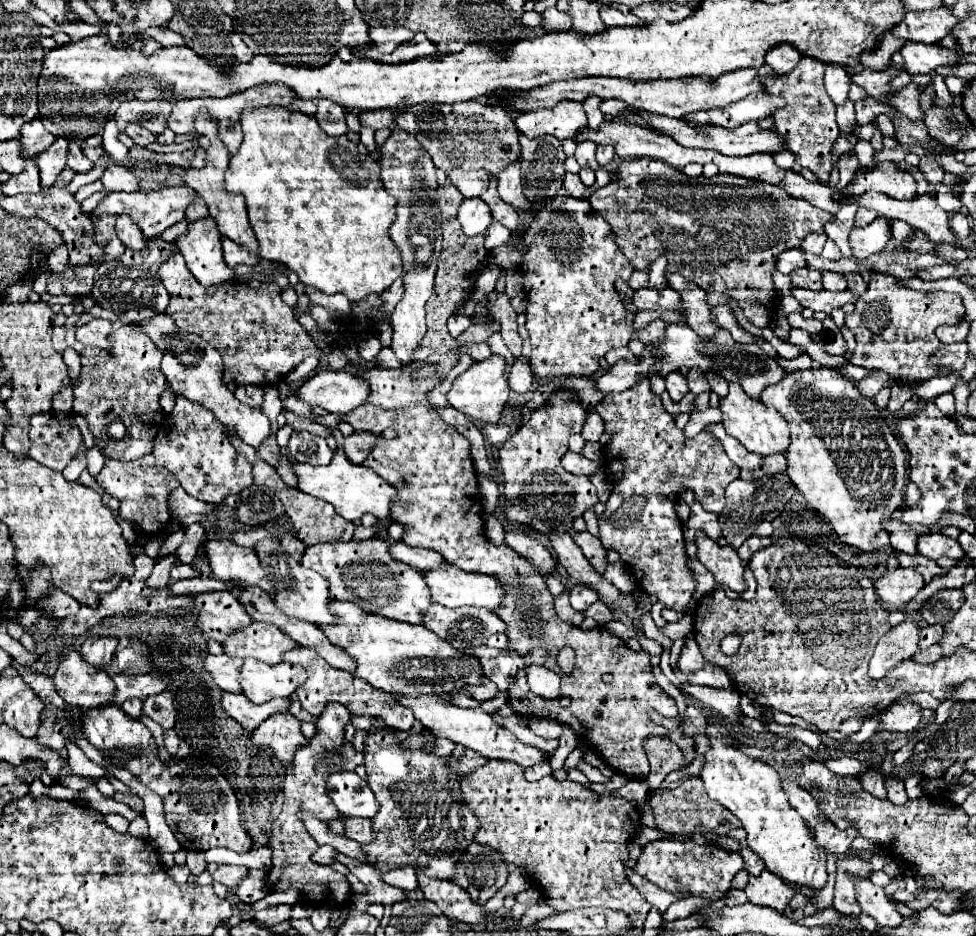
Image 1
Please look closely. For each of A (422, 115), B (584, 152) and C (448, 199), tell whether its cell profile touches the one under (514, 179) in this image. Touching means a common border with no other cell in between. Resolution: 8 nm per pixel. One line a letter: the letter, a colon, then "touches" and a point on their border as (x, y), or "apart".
A: touches (507, 166)
B: apart
C: apart

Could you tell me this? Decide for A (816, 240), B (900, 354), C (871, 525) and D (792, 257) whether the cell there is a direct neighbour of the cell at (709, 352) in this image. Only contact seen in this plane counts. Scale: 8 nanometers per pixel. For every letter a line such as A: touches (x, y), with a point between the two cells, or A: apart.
A: apart
B: apart
C: touches (771, 384)
D: apart

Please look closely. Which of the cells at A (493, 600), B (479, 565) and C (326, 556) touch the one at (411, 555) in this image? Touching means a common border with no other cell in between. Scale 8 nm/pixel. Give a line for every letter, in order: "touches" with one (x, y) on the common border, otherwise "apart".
A: touches (432, 567)
B: touches (424, 548)
C: touches (400, 560)

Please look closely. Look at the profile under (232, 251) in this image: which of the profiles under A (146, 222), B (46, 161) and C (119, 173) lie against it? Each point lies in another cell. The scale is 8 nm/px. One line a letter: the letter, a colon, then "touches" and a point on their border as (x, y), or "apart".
A: apart
B: apart
C: apart

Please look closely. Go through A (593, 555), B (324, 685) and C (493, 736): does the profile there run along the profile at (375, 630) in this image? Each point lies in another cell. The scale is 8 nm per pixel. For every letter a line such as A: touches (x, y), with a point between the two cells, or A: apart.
A: apart
B: touches (373, 687)
C: touches (425, 694)

